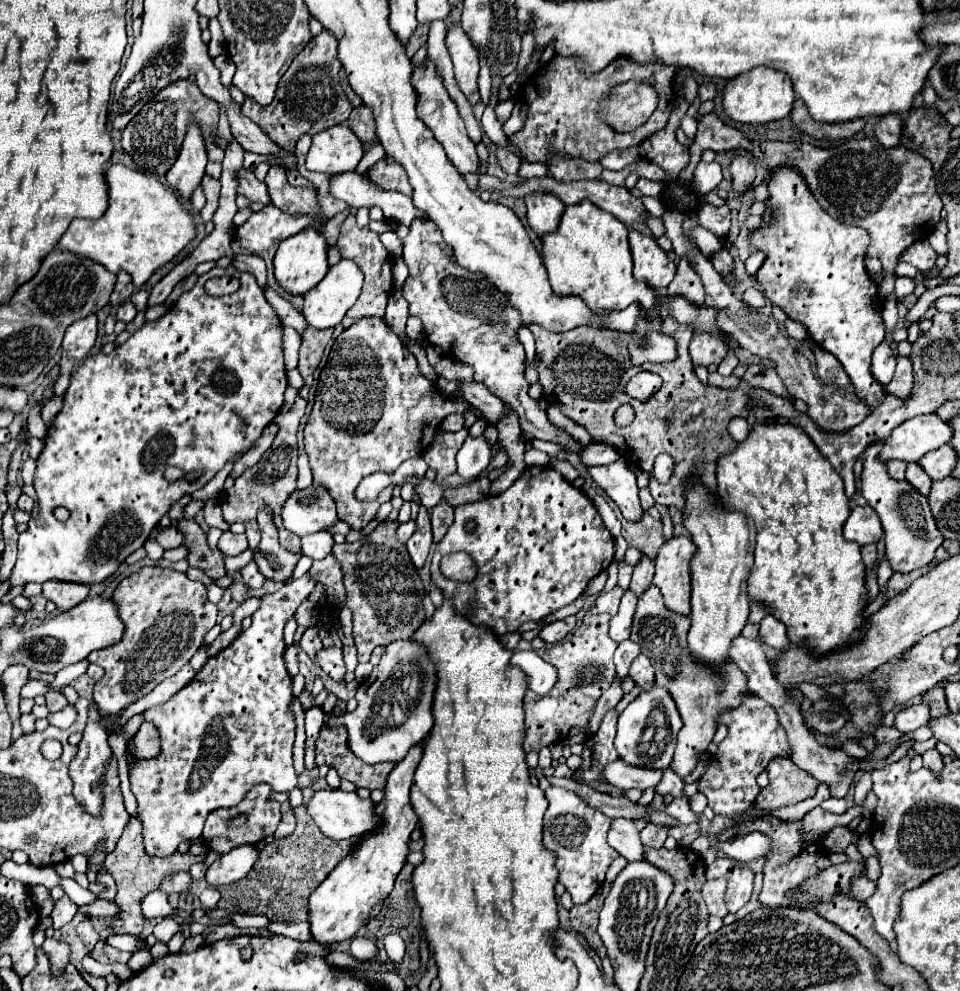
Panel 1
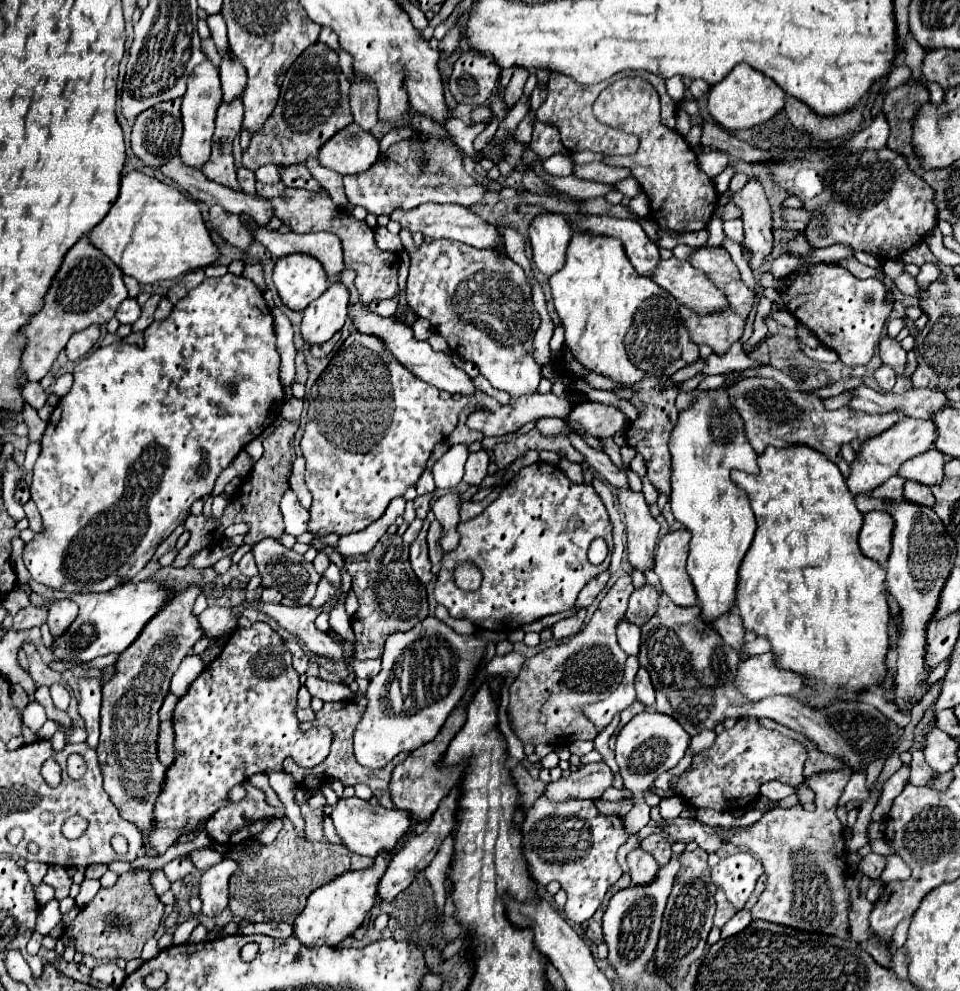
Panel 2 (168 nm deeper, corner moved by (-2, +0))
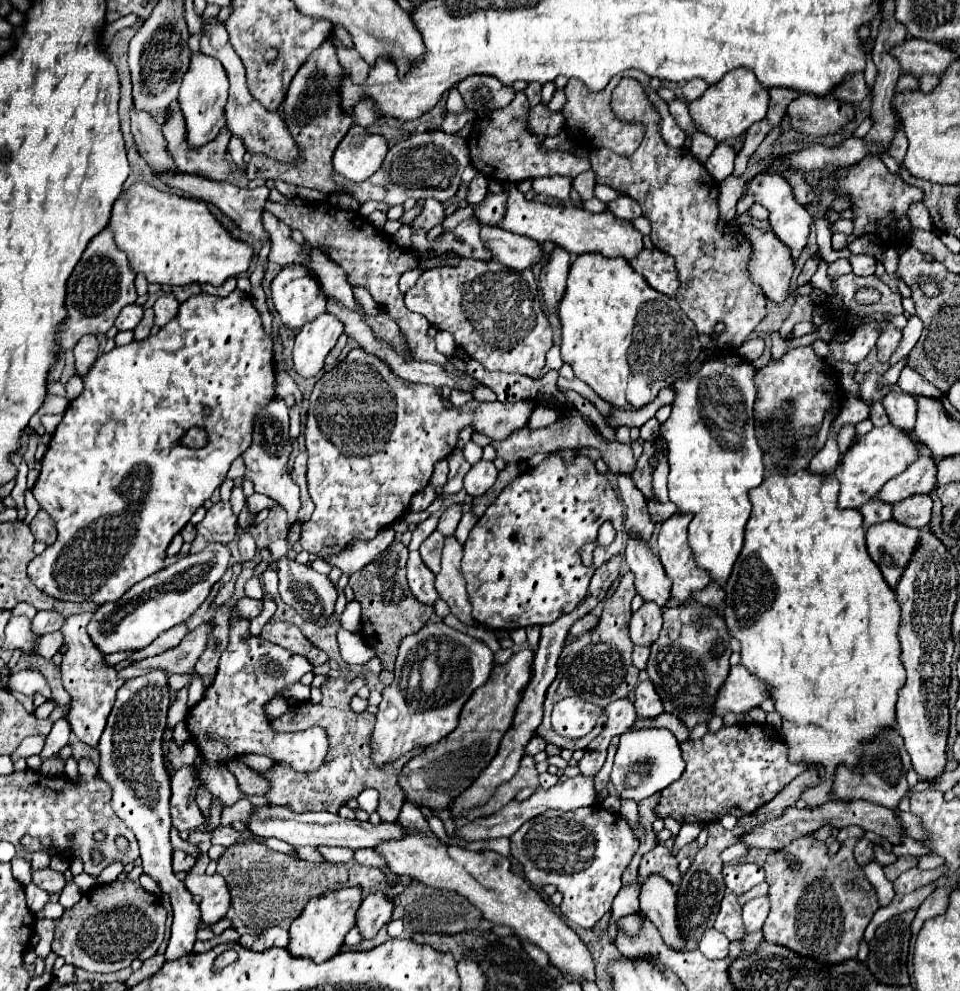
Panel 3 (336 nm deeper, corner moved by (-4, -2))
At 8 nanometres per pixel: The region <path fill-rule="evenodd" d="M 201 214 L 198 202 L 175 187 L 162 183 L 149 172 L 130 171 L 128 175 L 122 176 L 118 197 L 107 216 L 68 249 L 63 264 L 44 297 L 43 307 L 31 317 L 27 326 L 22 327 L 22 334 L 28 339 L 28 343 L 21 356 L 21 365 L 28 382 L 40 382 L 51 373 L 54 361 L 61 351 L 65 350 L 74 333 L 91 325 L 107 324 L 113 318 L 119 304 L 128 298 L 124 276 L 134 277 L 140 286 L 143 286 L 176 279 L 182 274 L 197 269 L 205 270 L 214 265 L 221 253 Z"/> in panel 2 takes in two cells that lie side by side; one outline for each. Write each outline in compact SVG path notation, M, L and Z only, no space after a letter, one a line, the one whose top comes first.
M130 171L128 175L122 176L118 197L107 216L86 237L110 261L118 265L124 276L134 277L140 286L156 284L159 281L176 279L197 269L205 270L219 259L220 250L212 240L210 227L206 225L201 214L198 202L186 193L162 183L149 172Z
M86 236L81 237L63 258L63 264L44 297L43 307L31 317L27 326L22 327L22 334L28 343L21 356L21 365L28 382L40 382L50 374L54 361L65 350L74 333L91 325L107 324L119 304L127 298L124 273L118 265L92 245Z

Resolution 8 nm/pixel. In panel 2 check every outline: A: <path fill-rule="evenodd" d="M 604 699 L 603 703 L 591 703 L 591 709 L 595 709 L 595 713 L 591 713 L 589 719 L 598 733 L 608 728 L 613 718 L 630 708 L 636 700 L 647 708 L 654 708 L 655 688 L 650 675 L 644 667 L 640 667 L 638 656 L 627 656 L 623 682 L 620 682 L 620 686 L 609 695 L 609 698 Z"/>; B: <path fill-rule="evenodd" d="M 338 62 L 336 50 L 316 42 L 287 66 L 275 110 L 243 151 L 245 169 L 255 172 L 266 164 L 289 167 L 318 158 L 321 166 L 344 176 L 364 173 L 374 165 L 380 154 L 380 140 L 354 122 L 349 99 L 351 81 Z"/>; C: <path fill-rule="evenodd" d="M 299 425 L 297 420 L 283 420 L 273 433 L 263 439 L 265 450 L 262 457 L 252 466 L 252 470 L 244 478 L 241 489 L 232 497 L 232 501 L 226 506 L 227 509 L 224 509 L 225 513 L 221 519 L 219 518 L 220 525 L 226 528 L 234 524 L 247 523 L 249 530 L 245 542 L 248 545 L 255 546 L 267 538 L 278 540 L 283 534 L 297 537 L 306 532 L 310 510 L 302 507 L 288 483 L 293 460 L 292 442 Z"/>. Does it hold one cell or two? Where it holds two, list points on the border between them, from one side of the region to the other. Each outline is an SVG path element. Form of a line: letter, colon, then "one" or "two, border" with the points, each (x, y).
A: two, border (640, 667), (633, 679), (636, 699)
B: two, border (353, 122), (350, 122), (332, 136), (317, 151), (318, 157)
C: two, border (289, 488), (279, 499), (284, 533)

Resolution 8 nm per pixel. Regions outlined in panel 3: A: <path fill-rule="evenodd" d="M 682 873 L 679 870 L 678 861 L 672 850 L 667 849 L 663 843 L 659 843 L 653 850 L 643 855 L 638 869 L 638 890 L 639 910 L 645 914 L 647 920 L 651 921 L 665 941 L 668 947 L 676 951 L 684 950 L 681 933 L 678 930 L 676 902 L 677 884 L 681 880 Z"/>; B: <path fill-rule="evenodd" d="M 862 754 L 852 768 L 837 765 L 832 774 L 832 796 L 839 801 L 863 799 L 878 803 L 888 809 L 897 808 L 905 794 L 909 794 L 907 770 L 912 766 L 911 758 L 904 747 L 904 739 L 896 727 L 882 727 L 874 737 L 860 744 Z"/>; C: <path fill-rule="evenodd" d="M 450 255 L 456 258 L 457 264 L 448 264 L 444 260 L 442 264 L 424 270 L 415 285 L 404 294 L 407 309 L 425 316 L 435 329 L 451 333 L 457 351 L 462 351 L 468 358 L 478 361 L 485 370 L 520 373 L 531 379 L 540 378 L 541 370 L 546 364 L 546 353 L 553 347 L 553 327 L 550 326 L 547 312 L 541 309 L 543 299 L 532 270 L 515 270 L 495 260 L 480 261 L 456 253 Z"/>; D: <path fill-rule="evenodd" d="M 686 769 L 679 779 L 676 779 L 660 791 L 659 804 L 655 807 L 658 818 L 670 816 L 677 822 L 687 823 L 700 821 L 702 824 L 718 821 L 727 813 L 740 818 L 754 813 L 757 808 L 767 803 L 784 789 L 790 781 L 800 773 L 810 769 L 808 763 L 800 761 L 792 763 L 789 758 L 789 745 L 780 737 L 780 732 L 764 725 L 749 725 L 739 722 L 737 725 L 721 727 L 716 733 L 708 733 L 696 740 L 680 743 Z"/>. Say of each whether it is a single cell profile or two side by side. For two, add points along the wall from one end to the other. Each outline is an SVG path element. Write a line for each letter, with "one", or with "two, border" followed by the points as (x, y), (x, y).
A: two, border (639, 881), (654, 872), (676, 885)
B: one
C: one
D: one

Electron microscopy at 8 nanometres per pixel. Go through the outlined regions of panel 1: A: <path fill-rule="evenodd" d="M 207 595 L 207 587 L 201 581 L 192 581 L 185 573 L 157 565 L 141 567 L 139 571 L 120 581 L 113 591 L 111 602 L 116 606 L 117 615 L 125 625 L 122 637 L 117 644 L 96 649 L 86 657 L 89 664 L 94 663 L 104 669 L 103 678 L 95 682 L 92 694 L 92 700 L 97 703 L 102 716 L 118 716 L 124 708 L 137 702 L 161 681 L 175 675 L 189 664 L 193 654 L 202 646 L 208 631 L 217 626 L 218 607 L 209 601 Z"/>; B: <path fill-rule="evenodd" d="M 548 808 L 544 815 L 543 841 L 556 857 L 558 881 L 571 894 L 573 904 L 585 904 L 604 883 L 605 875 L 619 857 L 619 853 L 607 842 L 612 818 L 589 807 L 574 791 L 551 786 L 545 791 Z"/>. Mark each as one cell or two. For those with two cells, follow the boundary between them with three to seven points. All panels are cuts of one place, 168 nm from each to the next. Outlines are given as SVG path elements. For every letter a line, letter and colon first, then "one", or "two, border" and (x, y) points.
A: one
B: one

